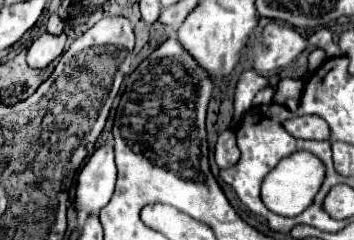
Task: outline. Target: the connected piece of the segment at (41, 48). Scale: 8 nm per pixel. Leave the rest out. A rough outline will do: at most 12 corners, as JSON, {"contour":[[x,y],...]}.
{"contour":[[43,33],[27,51],[31,67],[47,67],[63,53],[67,35]]}

